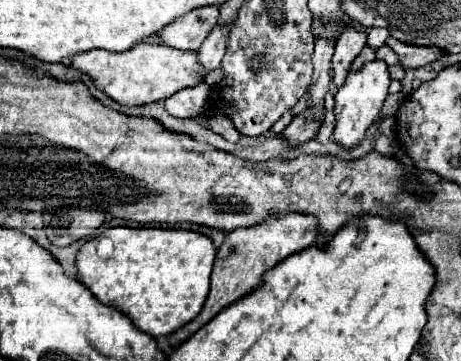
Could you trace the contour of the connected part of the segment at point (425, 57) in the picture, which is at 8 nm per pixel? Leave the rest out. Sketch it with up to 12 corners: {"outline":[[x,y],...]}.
{"outline":[[389,37],[387,45],[405,67],[425,67],[443,53]]}

